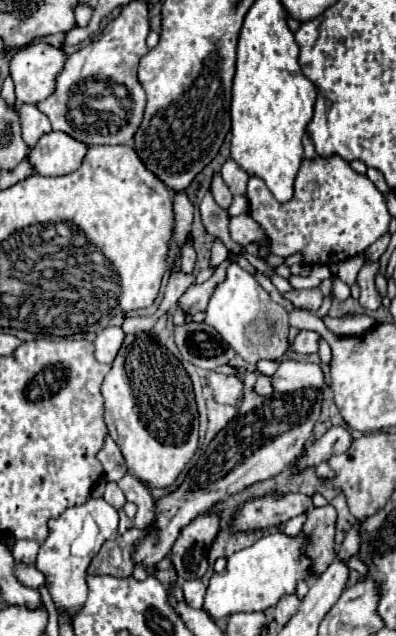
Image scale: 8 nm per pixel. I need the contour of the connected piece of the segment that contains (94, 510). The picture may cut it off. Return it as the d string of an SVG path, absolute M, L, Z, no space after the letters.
M87 499L83 505L65 509L59 517L49 519L49 535L41 543L37 555L37 569L45 575L51 599L61 615L73 619L87 599L87 569L101 545L117 535L119 515L105 499Z

